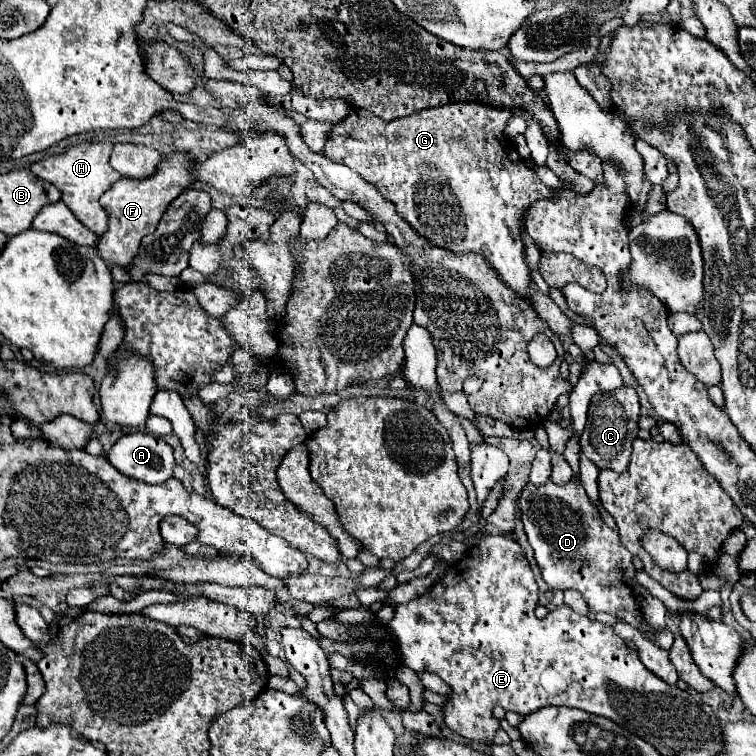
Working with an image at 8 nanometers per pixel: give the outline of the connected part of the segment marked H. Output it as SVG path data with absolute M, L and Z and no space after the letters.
M105 140L81 142L63 154L57 154L47 160L31 164L31 172L35 176L39 176L41 180L57 186L63 192L63 202L69 206L69 210L77 216L77 220L81 224L85 224L97 236L101 236L107 230L107 214L99 204L99 196L105 190L109 190L109 186L113 182L117 182L121 178L121 174L117 174L117 170L111 168L111 164L109 164L111 148L113 148L113 144L105 142Z

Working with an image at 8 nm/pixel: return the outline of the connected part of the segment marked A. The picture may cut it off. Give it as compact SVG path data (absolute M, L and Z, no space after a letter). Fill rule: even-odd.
M131 432L121 436L109 450L107 460L125 476L161 484L173 476L173 450L161 438L145 432Z

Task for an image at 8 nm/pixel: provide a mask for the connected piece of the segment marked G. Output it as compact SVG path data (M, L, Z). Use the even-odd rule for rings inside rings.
M455 102L455 104L445 104L445 106L435 106L435 108L427 108L427 110L421 110L417 114L411 114L411 116L405 116L405 118L397 118L397 120L391 120L391 122L385 122L377 116L373 116L373 112L365 112L365 110L353 110L347 118L343 118L339 124L335 124L331 128L331 136L325 144L325 150L323 154L333 160L333 162L341 162L345 166L349 166L353 172L357 172L359 176L363 176L369 184L373 184L387 200L391 200L397 208L397 214L411 224L411 228L423 236L427 242L431 242L433 246L439 246L439 248L447 248L451 252L457 252L457 254L465 254L465 252L475 252L475 254L481 254L499 274L499 278L513 290L513 294L521 300L531 300L531 286L533 286L533 278L531 278L531 270L527 266L527 260L525 260L525 240L521 236L521 220L527 216L529 208L533 202L537 200L553 200L553 188L545 186L537 174L523 162L523 158L517 154L517 150L509 150L507 142L505 142L505 136L503 136L503 130L505 130L505 124L507 120L511 118L513 114L509 110L495 110L495 108L489 108L487 104L477 104L477 102Z

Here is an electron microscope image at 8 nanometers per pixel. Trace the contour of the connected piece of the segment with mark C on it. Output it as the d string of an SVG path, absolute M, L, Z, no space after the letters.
M623 386L617 392L597 394L591 400L587 424L581 434L581 452L599 468L599 470L615 470L625 472L629 466L629 456L633 452L633 440L639 432L639 398L631 386Z

